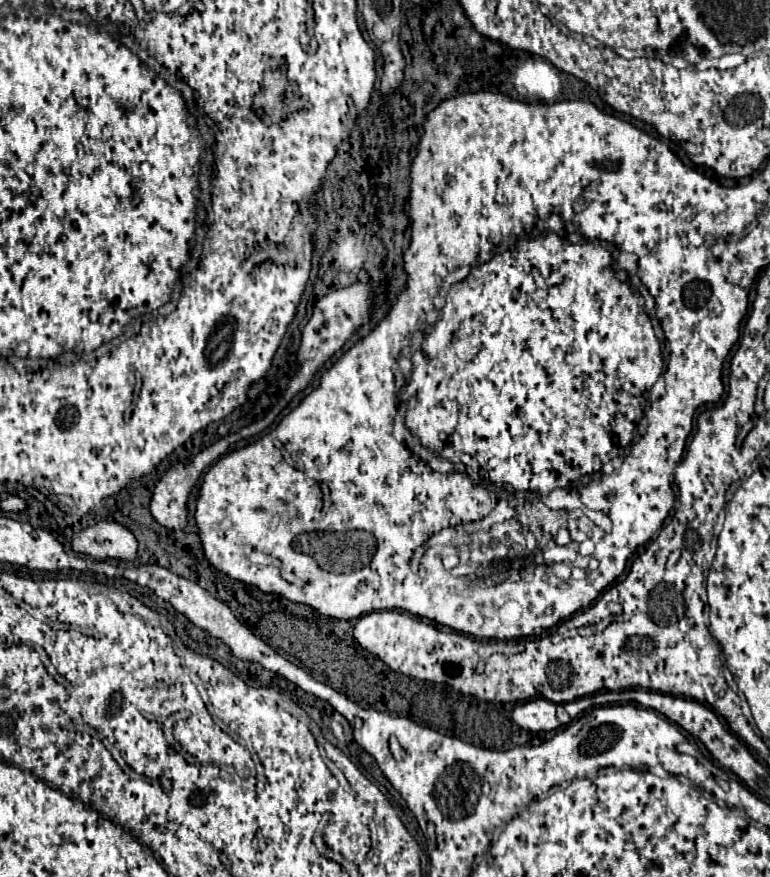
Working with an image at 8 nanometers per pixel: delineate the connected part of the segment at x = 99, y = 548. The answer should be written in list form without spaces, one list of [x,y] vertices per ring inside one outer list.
[[[99,521],[73,537],[73,551],[93,559],[135,559],[137,541],[133,533],[117,523]]]

